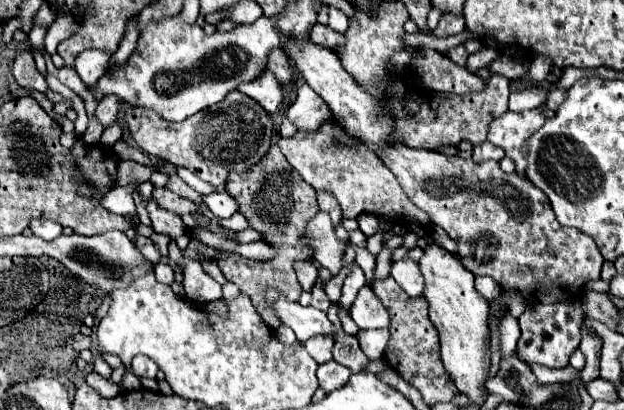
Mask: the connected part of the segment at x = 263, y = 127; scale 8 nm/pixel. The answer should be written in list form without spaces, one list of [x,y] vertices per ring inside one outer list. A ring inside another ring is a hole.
[[[233,90],[221,104],[205,108],[183,122],[161,122],[157,114],[145,108],[127,108],[121,116],[131,140],[147,154],[169,160],[197,174],[201,180],[221,186],[229,172],[247,172],[271,146],[271,118],[249,96]]]

